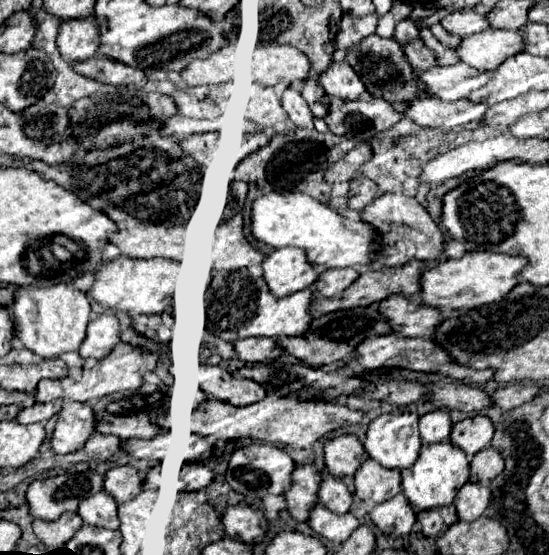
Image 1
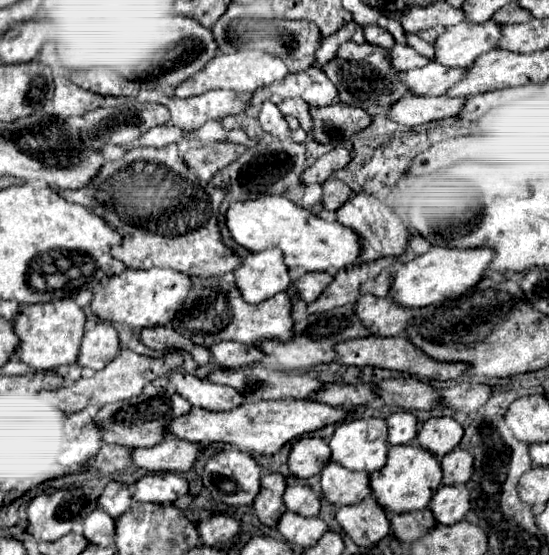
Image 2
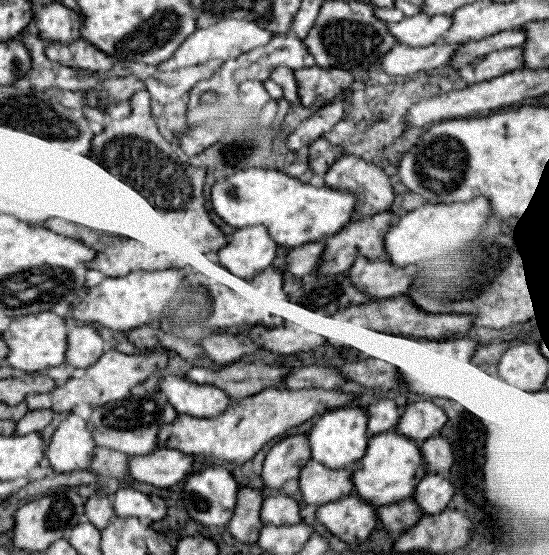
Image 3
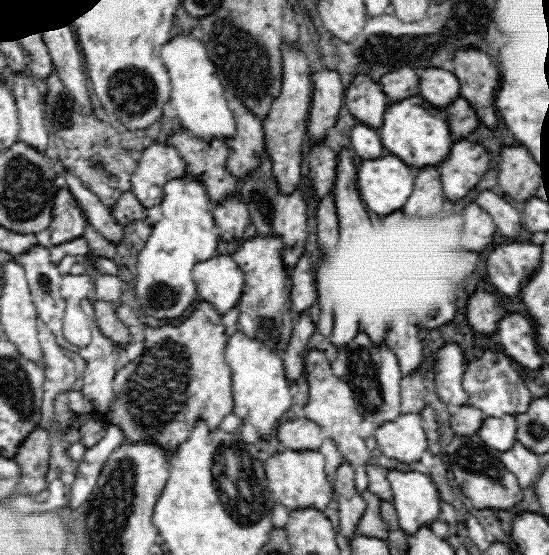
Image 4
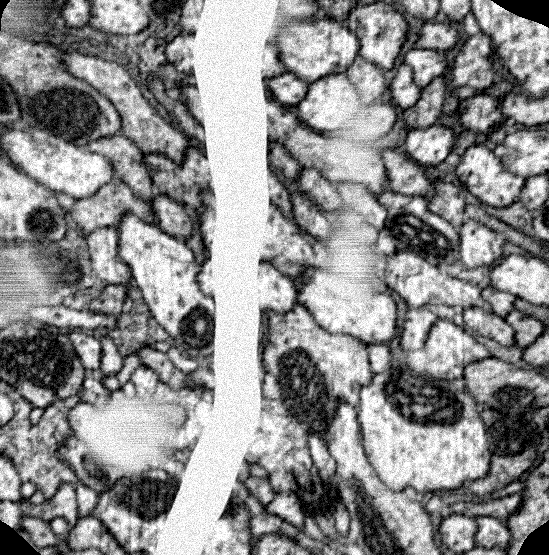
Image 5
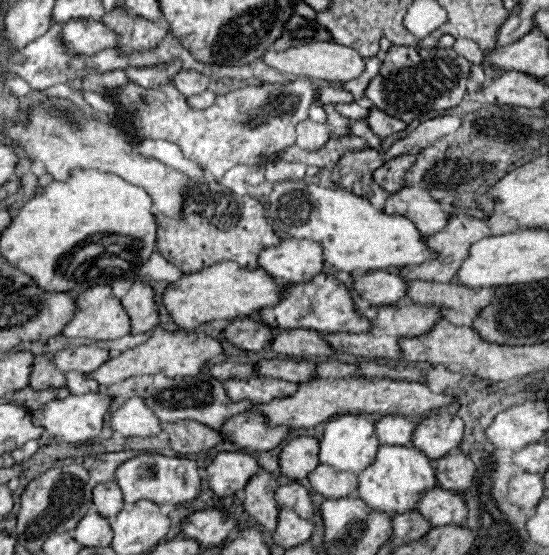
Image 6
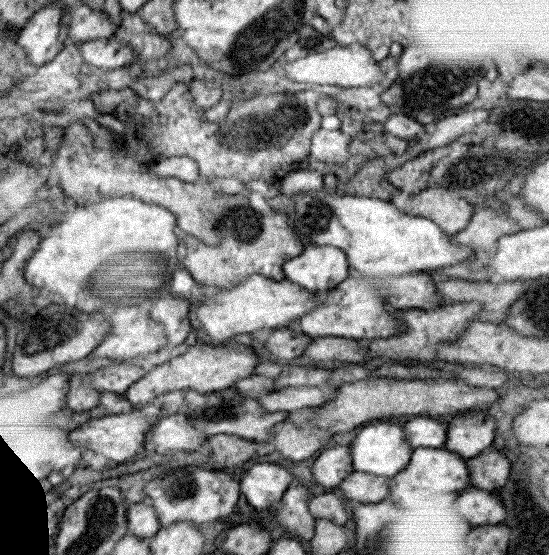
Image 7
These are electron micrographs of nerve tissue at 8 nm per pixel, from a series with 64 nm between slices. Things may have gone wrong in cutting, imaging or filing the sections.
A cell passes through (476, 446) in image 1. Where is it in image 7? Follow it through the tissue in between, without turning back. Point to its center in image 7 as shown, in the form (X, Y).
(467, 435)

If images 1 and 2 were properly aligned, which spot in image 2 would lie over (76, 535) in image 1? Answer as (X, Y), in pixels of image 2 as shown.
(81, 551)

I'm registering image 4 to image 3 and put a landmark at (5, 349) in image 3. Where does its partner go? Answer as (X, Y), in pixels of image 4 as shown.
(311, 517)

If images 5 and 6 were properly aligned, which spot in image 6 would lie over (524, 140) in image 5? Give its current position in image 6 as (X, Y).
(157, 530)

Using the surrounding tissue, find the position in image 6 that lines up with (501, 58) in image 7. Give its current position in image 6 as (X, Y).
(491, 62)

